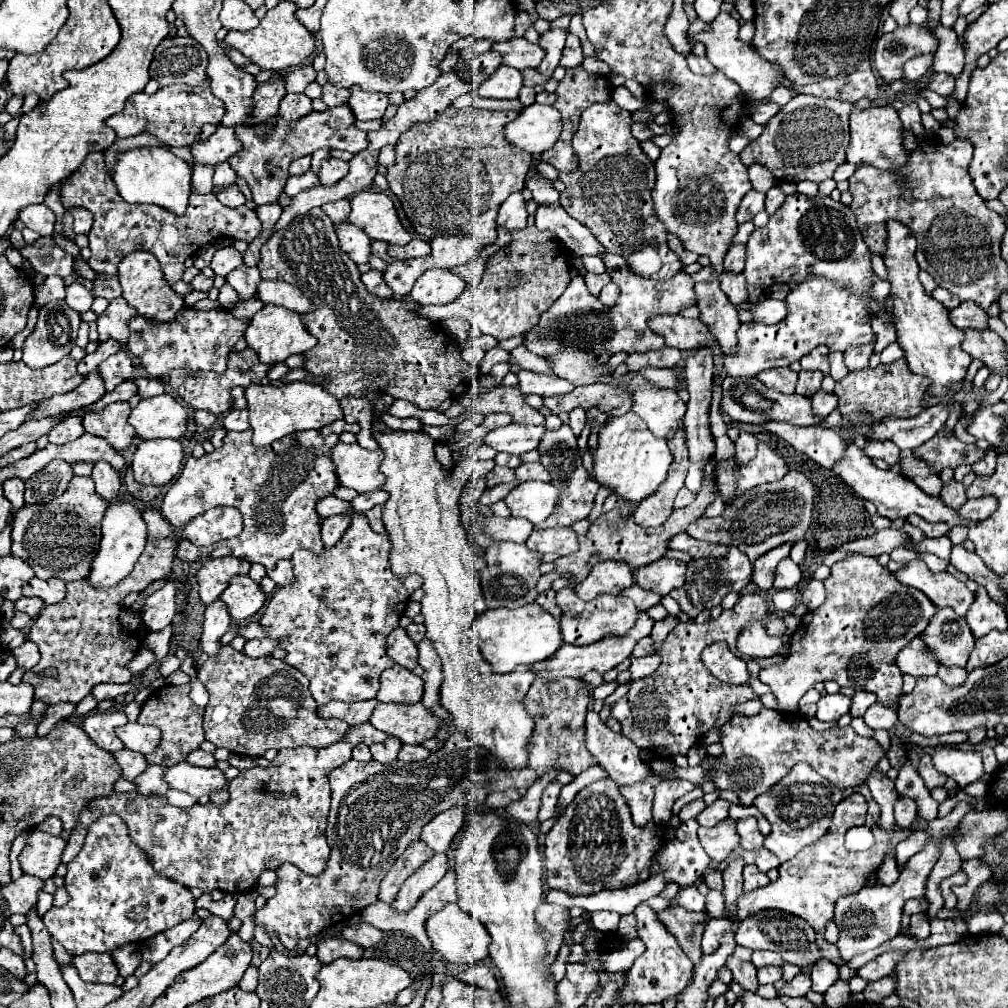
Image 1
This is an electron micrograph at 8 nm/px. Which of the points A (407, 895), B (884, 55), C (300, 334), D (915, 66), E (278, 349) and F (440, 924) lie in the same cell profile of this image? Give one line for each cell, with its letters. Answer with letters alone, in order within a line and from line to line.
A
B
C E
D
F

